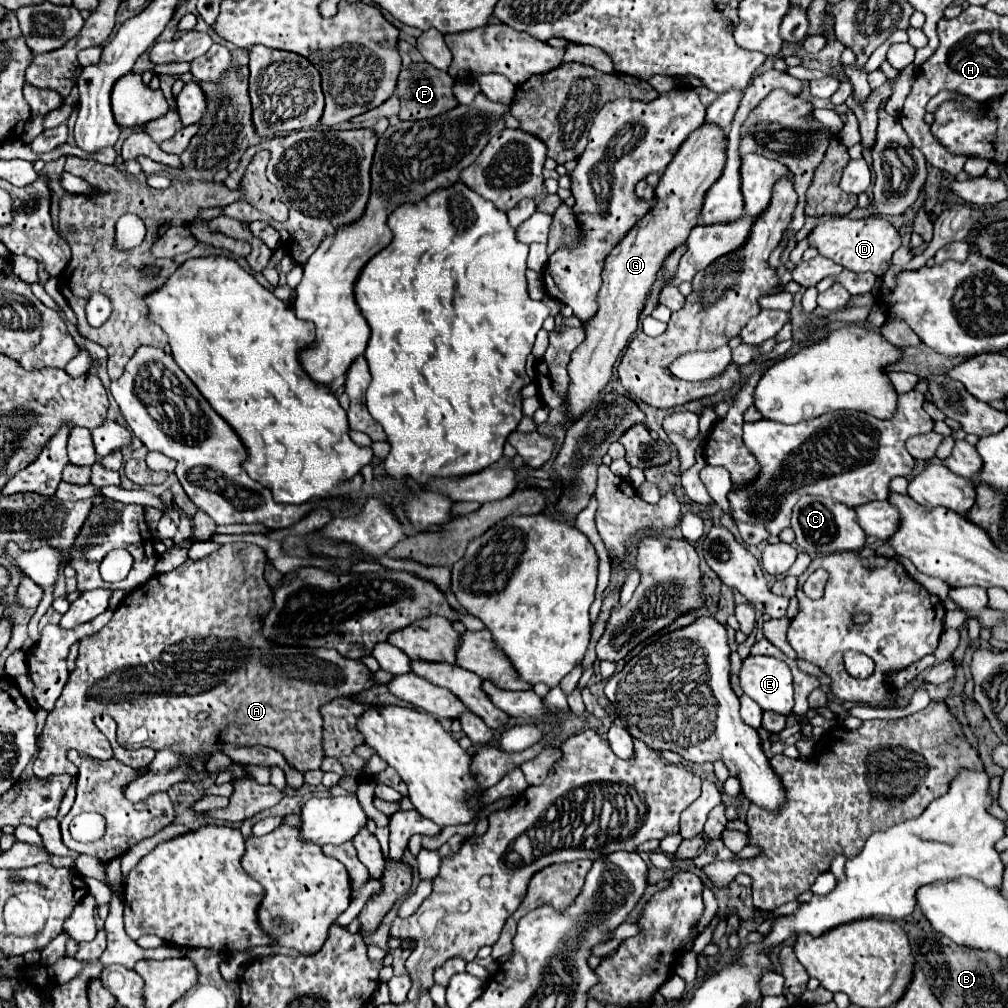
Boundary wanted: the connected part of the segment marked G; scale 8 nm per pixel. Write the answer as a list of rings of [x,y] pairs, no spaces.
[[[704,124],[700,126],[700,130],[692,132],[692,136],[688,136],[688,140],[680,146],[680,150],[674,154],[672,162],[668,164],[668,168],[664,170],[658,186],[656,186],[656,202],[652,206],[652,210],[648,210],[648,214],[644,218],[640,218],[640,222],[616,244],[616,248],[606,256],[604,262],[604,270],[602,270],[602,286],[598,290],[596,296],[596,304],[598,304],[598,312],[588,320],[582,322],[582,328],[586,332],[584,342],[572,352],[572,360],[568,364],[568,376],[570,376],[570,384],[568,384],[568,392],[564,398],[564,426],[572,426],[572,422],[576,422],[590,406],[592,402],[598,400],[598,396],[604,392],[606,384],[612,378],[612,368],[616,358],[620,356],[622,348],[628,344],[630,336],[636,332],[638,326],[638,316],[644,308],[646,296],[654,284],[656,272],[662,268],[664,258],[680,244],[686,242],[690,230],[698,224],[698,216],[702,210],[702,200],[706,190],[716,182],[716,178],[720,178],[720,172],[724,168],[726,162],[726,136],[724,130],[720,130],[718,126],[710,126]]]

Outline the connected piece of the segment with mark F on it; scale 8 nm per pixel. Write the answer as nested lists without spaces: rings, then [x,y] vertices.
[[[420,62],[410,68],[402,68],[398,86],[396,86],[400,102],[402,102],[402,108],[398,114],[400,120],[424,120],[424,118],[432,118],[436,114],[444,114],[444,112],[456,108],[458,100],[454,96],[452,88],[454,88],[452,78],[444,70],[436,70],[428,62]]]

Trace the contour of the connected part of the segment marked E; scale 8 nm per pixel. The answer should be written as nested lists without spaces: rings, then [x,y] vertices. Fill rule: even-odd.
[[[746,656],[740,668],[740,688],[762,710],[786,716],[794,706],[790,668],[772,656]]]

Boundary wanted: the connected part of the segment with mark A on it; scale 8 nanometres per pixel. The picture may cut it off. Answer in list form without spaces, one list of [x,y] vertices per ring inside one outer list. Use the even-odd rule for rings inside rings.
[[[232,542],[200,560],[188,558],[172,572],[154,574],[146,586],[132,590],[100,632],[80,640],[78,664],[70,672],[40,736],[40,750],[34,760],[36,778],[60,774],[76,776],[78,771],[69,769],[69,749],[98,760],[113,757],[108,739],[94,725],[94,702],[102,702],[104,714],[116,720],[118,742],[122,746],[172,750],[192,762],[208,754],[204,762],[208,772],[220,772],[232,766],[232,760],[222,752],[226,744],[270,746],[282,752],[286,762],[302,774],[320,768],[326,758],[322,750],[320,706],[334,698],[370,688],[374,684],[372,672],[360,660],[348,660],[330,648],[276,646],[266,640],[262,634],[262,620],[264,614],[272,610],[272,588],[264,580],[264,564],[266,556],[260,546]],[[290,704],[306,704],[306,708],[302,708],[302,712],[288,712],[292,710]]]

